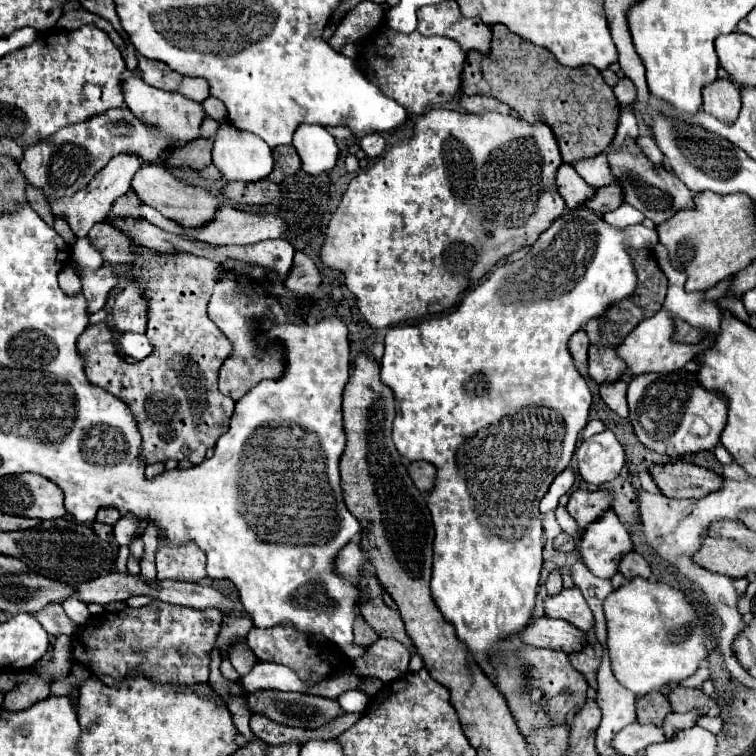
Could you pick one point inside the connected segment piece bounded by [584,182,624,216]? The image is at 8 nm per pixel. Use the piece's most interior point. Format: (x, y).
(607, 198)

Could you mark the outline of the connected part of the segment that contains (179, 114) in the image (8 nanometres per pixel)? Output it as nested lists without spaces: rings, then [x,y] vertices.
[[[126,78],[124,86],[122,86],[122,92],[124,92],[124,100],[126,100],[128,108],[146,126],[154,126],[156,130],[162,130],[164,134],[170,134],[172,138],[180,138],[180,140],[176,140],[178,146],[184,146],[186,142],[200,136],[200,124],[202,124],[202,118],[206,114],[204,114],[204,110],[202,110],[202,106],[198,102],[188,100],[188,98],[180,96],[180,94],[170,94],[170,92],[152,88],[140,78]]]

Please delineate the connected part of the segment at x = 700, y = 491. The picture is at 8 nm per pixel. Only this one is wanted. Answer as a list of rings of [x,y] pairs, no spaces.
[[[684,460],[666,466],[654,466],[650,474],[662,494],[668,498],[702,498],[720,490],[724,484],[724,478],[714,470]]]

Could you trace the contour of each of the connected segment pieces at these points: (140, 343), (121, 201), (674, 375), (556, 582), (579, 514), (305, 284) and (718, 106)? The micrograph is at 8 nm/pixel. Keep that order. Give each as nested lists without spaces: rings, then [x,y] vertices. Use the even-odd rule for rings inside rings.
[[[122,334],[120,352],[132,360],[144,360],[152,352],[152,344],[144,334]]]
[[[128,192],[128,194],[120,196],[120,198],[112,204],[106,220],[112,222],[112,220],[118,220],[118,218],[126,218],[126,216],[132,216],[132,218],[136,218],[136,220],[142,220],[142,218],[140,218],[140,204],[142,204],[140,198],[138,198],[134,192]]]
[[[688,370],[674,372],[652,372],[634,376],[628,384],[628,406],[630,406],[630,422],[634,426],[634,434],[638,440],[660,454],[668,454],[672,458],[694,454],[700,450],[712,450],[720,442],[720,432],[726,424],[728,414],[728,398],[720,392],[706,390],[700,386],[696,374]],[[696,416],[702,416],[710,424],[710,434],[698,438],[690,432]]]
[[[552,570],[550,576],[548,576],[548,582],[546,582],[546,588],[548,588],[548,594],[558,594],[562,590],[562,578],[560,578],[560,572],[558,570]]]
[[[578,488],[570,494],[566,510],[570,516],[578,522],[578,526],[584,530],[592,522],[596,522],[606,510],[612,508],[612,494],[608,490],[584,490]]]
[[[296,252],[294,254],[294,266],[286,278],[288,282],[286,288],[300,294],[300,296],[312,296],[320,282],[322,282],[322,276],[320,276],[320,270],[316,268],[314,260],[310,256],[306,256],[304,252]]]
[[[718,78],[714,84],[702,90],[702,110],[712,114],[724,124],[736,122],[740,114],[740,90],[726,78]]]

